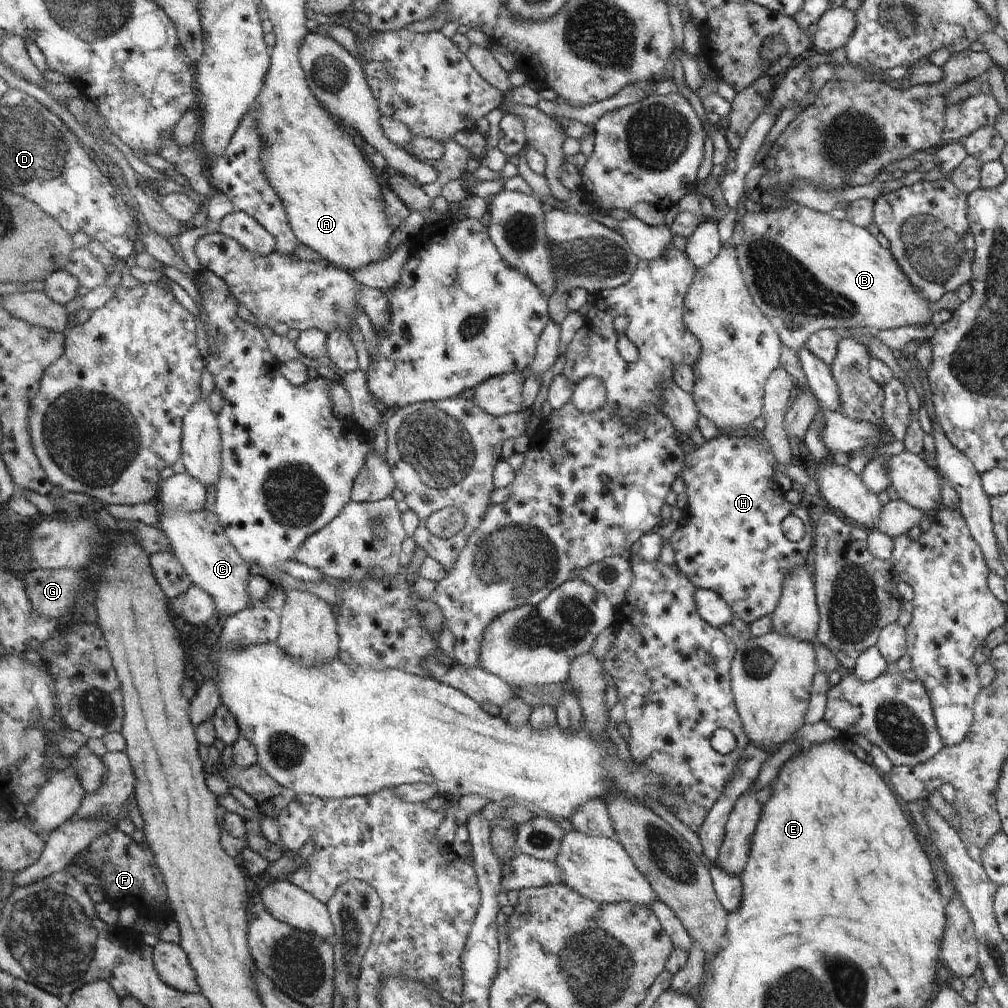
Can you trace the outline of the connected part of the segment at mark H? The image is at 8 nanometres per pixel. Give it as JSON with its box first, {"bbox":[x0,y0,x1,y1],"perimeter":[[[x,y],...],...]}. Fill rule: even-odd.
{"bbox":[631,431,813,624],"perimeter":[[[747,431],[743,436],[729,436],[724,435],[724,432],[719,433],[717,436],[706,440],[703,444],[697,446],[693,451],[686,454],[684,469],[682,470],[682,480],[686,484],[686,494],[688,496],[688,503],[686,507],[686,525],[679,525],[679,527],[673,533],[673,536],[669,540],[661,539],[661,536],[657,534],[657,530],[646,534],[644,537],[641,537],[639,541],[636,542],[635,545],[631,548],[631,557],[636,558],[636,556],[640,556],[640,559],[646,561],[654,561],[655,559],[659,559],[661,556],[661,550],[663,550],[663,544],[665,542],[669,542],[671,547],[673,548],[675,554],[675,564],[677,564],[678,568],[681,570],[691,582],[698,589],[705,589],[715,592],[718,596],[724,599],[725,604],[731,609],[733,614],[737,614],[737,616],[745,622],[745,624],[751,624],[753,621],[757,619],[763,618],[764,616],[770,615],[777,606],[779,596],[781,594],[782,582],[784,578],[795,568],[806,565],[806,563],[810,562],[811,556],[811,548],[813,543],[813,525],[810,518],[807,516],[807,512],[805,511],[805,507],[801,504],[794,505],[790,502],[787,502],[784,499],[783,491],[779,488],[779,485],[773,480],[773,467],[776,464],[776,460],[768,447],[767,442],[765,440],[759,440],[757,437],[753,435],[749,435]],[[787,514],[795,514],[797,518],[802,520],[804,526],[804,535],[801,540],[794,543],[791,542],[785,537],[783,537],[783,533],[779,529],[779,523]]]}

